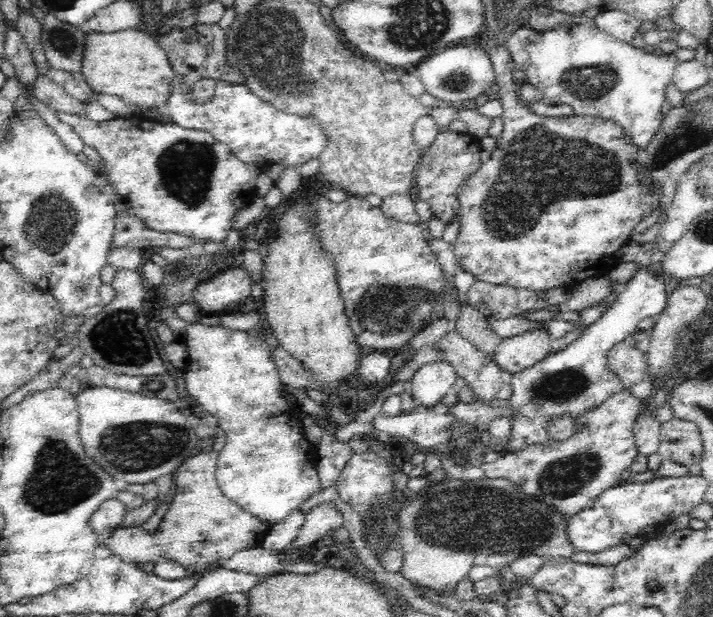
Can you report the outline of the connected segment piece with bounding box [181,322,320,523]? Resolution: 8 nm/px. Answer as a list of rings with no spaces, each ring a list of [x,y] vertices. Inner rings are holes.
[[[189,322],[182,337],[188,358],[184,366],[186,390],[192,398],[216,416],[217,423],[226,433],[226,444],[216,461],[217,485],[226,498],[254,518],[268,523],[284,520],[290,512],[318,492],[319,474],[315,448],[304,437],[302,410],[282,395],[282,381],[274,361],[270,359],[270,346],[254,334],[230,330],[220,326],[206,326],[202,322]]]

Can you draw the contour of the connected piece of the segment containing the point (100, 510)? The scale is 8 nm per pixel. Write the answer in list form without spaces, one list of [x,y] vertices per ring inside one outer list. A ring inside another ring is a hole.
[[[116,498],[103,502],[88,519],[88,526],[98,538],[109,535],[116,527],[120,527],[127,513],[124,503]]]

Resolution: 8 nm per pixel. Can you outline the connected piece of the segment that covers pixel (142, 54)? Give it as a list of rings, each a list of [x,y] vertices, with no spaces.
[[[87,30],[79,73],[94,93],[118,96],[140,109],[164,106],[169,100],[175,74],[166,52],[147,30],[120,30],[111,33]]]

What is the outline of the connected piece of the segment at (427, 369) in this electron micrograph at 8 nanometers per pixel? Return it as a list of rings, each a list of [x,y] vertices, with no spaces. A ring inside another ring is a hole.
[[[444,361],[424,364],[410,380],[413,401],[416,406],[435,410],[457,378],[454,368]]]

